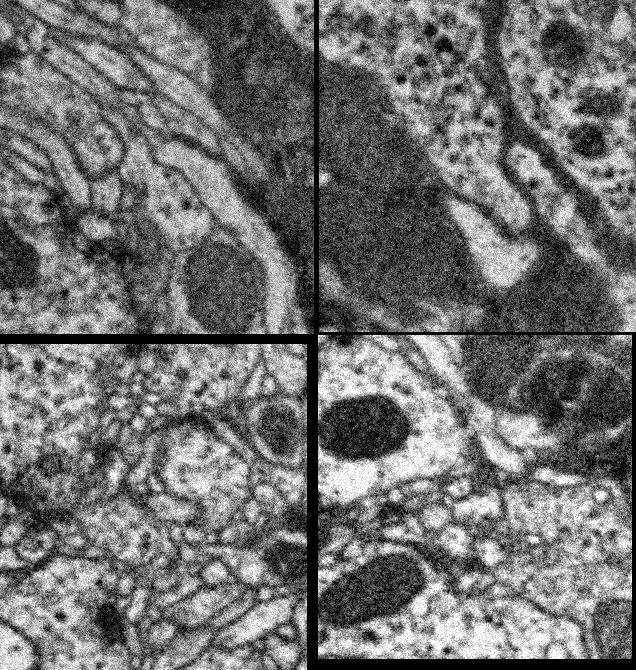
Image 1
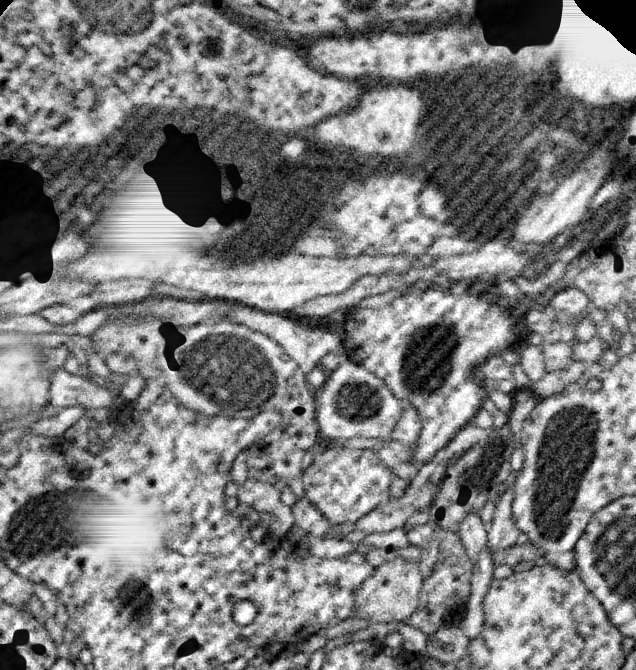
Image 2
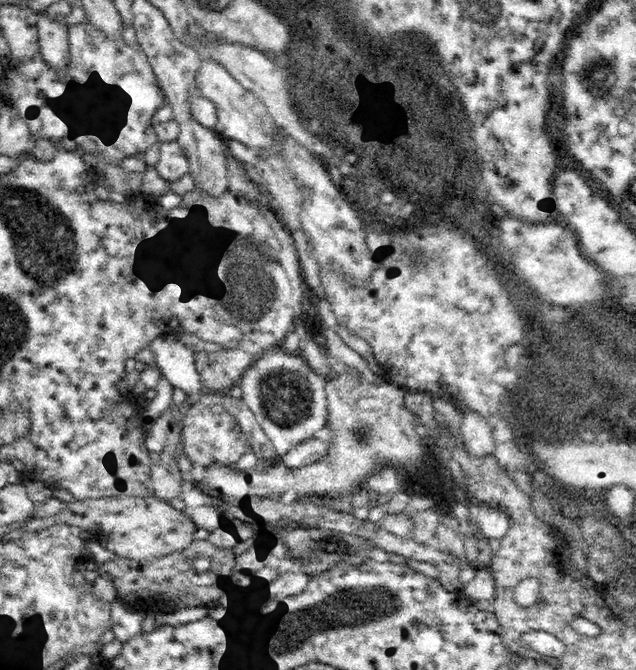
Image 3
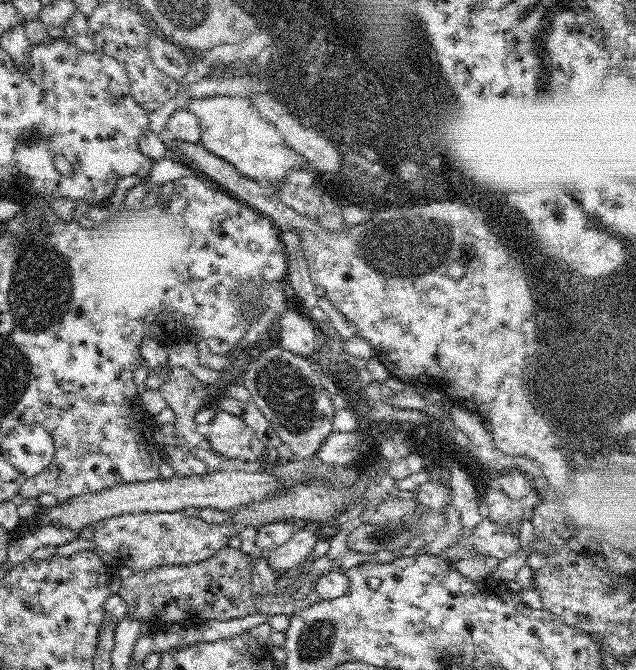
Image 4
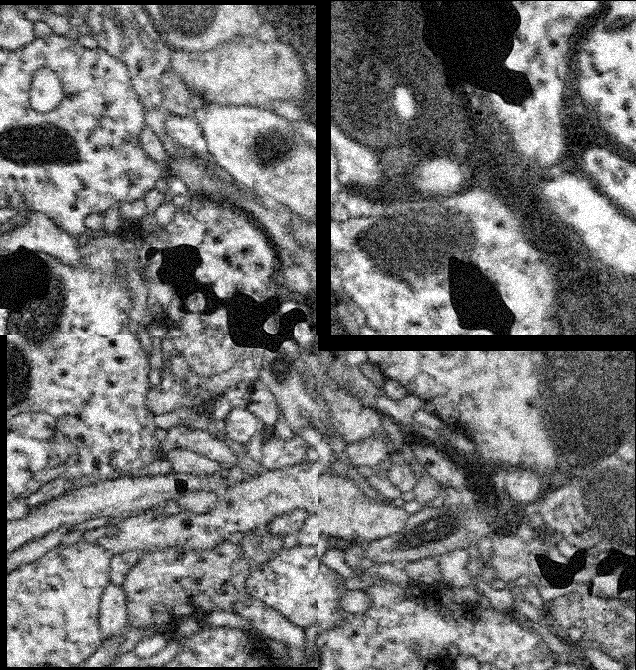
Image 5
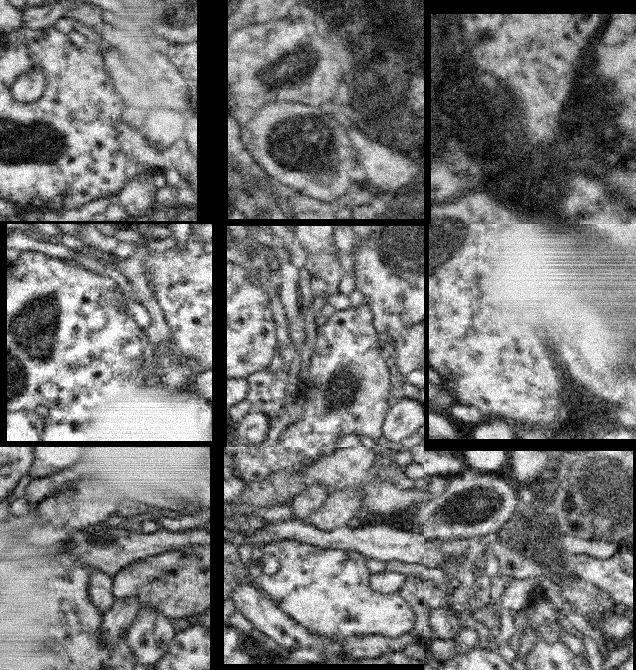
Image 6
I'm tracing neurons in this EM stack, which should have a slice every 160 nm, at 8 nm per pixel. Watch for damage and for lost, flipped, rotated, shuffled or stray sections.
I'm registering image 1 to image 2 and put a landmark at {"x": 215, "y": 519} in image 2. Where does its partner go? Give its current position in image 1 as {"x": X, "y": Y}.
{"x": 99, "y": 383}

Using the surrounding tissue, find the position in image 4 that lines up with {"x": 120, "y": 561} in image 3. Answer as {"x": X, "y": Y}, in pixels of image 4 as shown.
{"x": 147, "y": 582}

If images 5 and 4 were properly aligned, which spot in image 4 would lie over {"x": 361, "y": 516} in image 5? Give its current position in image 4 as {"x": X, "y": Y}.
{"x": 363, "y": 501}

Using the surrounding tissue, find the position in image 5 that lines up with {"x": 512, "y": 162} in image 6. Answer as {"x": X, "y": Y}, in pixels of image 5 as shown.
{"x": 518, "y": 150}

